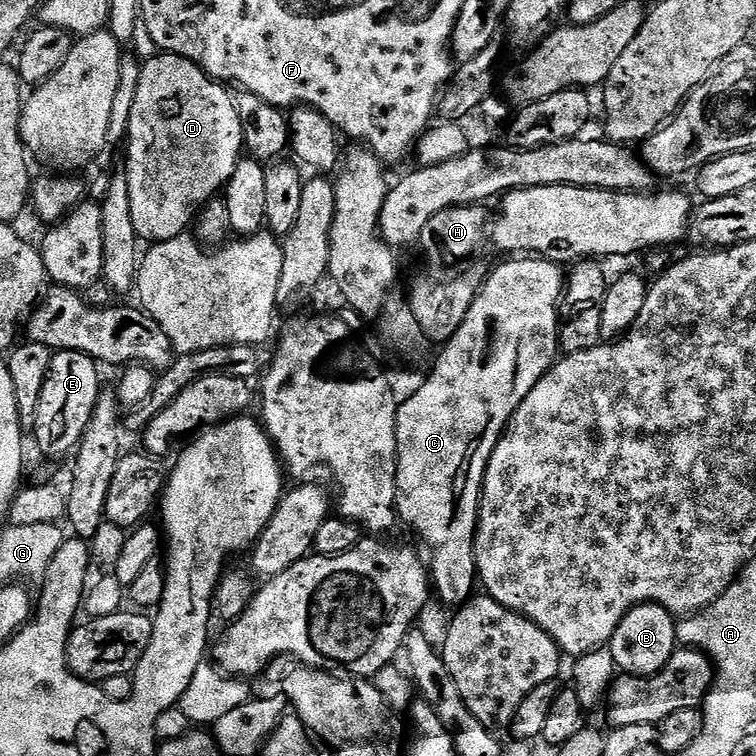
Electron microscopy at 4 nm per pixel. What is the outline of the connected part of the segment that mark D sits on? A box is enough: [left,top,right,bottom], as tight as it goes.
[126,56,245,242]

